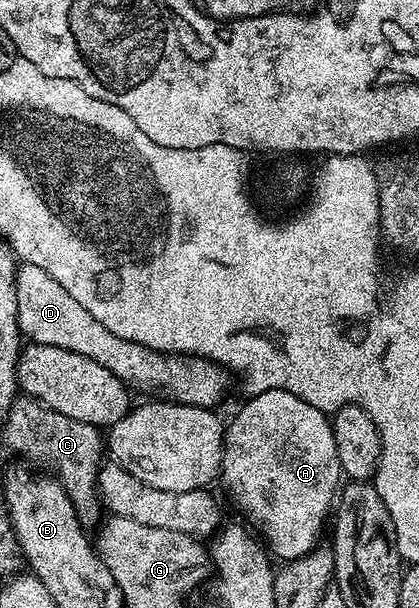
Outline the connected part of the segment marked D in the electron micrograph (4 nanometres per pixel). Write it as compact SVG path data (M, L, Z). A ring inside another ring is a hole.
M25 262L16 267L16 292L18 294L18 324L20 333L29 343L37 346L66 348L92 360L98 360L125 384L140 390L161 390L165 399L190 406L216 408L228 390L229 371L211 358L197 358L194 354L169 354L166 350L146 348L137 342L114 336L50 272L38 264Z

